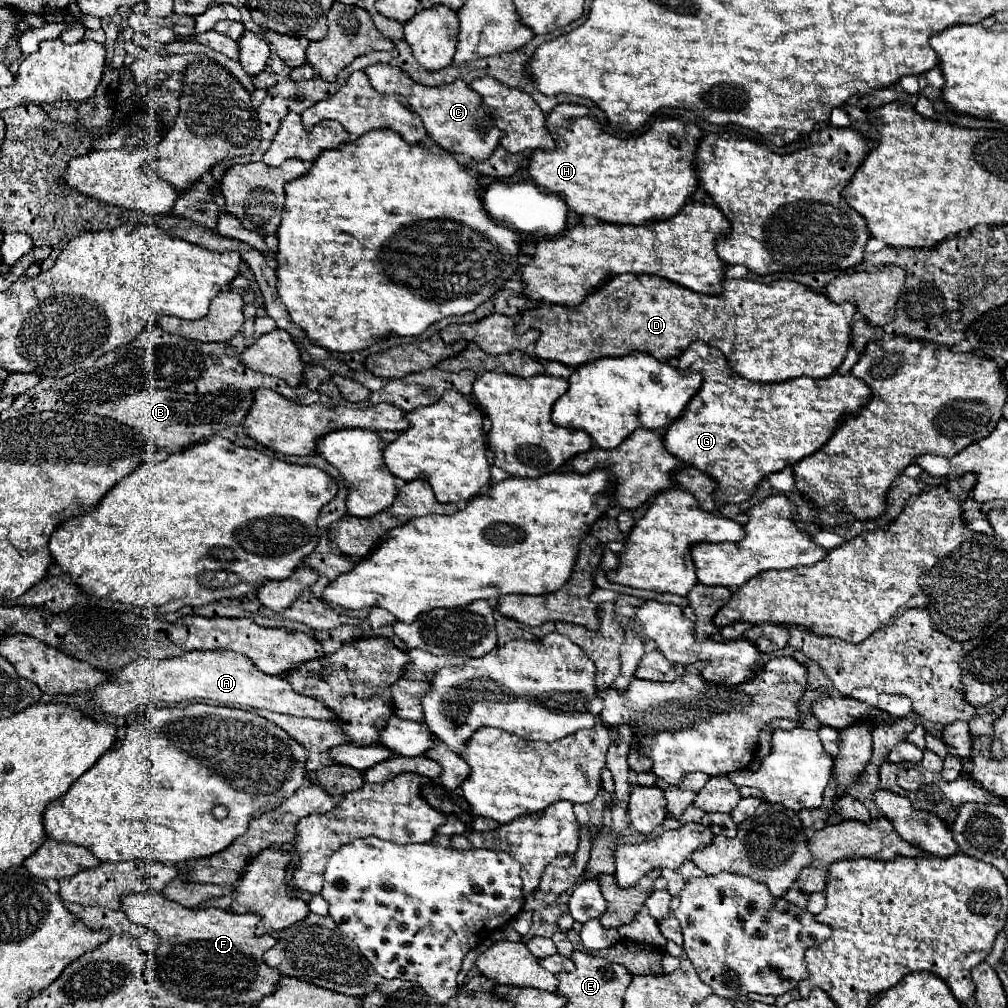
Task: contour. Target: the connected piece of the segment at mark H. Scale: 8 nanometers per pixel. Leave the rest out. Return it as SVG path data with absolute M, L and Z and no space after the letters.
M564 103L554 107L548 117L556 117L556 149L554 153L532 153L528 161L528 173L536 185L564 197L568 207L578 215L592 215L604 223L648 225L674 217L684 207L686 199L696 191L698 181L694 175L692 159L702 131L694 123L662 116L650 125L646 133L630 139L620 139L604 133L590 109L584 105Z

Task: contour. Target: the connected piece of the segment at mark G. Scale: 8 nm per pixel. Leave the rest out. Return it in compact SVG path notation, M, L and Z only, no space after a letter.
M702 341L690 343L690 347L676 361L676 369L680 373L700 373L704 381L700 391L686 407L688 413L682 413L680 421L674 421L668 427L664 445L684 465L692 465L716 481L718 487L714 489L714 499L720 503L742 503L766 475L782 471L786 465L792 465L818 451L830 439L842 419L858 413L858 407L862 407L864 401L872 397L872 389L850 373L832 373L824 379L802 377L788 379L784 383L754 383L740 375L734 375L724 355L716 347L710 347Z

